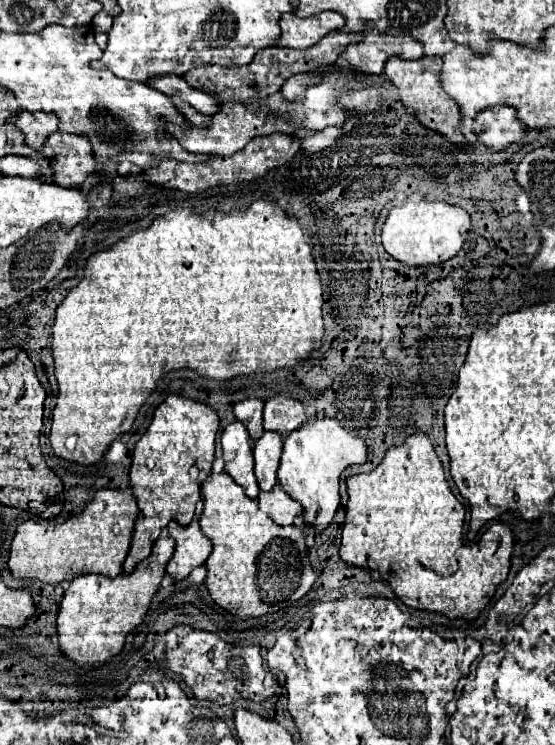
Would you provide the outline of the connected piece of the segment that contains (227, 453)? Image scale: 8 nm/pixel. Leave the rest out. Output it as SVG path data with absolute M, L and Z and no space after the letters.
M235 420L231 422L221 436L223 444L223 458L225 458L225 472L231 474L231 478L243 486L245 494L249 498L257 498L259 484L253 472L253 440L247 432L247 428Z

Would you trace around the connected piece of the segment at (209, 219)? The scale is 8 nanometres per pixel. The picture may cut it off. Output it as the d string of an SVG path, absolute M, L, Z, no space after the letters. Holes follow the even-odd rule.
M259 198L251 202L245 210L231 210L223 212L217 208L209 208L203 212L187 212L177 214L177 210L171 210L165 216L159 216L153 220L149 228L135 230L127 238L119 240L107 250L99 250L87 258L83 280L65 296L65 300L57 306L57 316L53 324L53 358L55 358L55 378L59 382L59 398L57 406L53 410L53 426L51 426L51 446L57 456L79 462L83 466L95 464L103 458L105 450L111 446L111 442L131 430L133 420L141 408L141 404L147 400L149 392L155 388L155 382L163 378L171 368L193 368L201 376L213 378L213 380L227 380L239 374L253 374L253 372L271 372L275 368L289 368L297 366L303 358L309 356L311 350L321 348L323 340L323 286L311 256L311 246L305 240L303 228L299 226L297 218L285 212L277 202ZM75 438L73 450L69 448L67 440Z

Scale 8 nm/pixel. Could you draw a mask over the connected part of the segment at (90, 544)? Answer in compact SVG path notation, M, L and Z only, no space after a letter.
M101 488L83 512L61 524L41 518L23 520L11 544L9 570L17 578L39 578L47 584L61 584L79 572L97 572L113 578L121 572L137 516L139 506L131 490Z

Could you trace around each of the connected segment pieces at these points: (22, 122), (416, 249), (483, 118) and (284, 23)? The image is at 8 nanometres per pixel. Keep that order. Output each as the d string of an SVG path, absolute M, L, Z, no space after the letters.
M21 110L9 116L9 122L13 122L25 134L25 142L35 150L39 150L47 136L57 130L57 116L51 112Z
M411 196L401 206L391 208L385 224L383 224L383 248L391 258L405 262L407 266L433 266L453 258L463 242L467 240L467 232L471 228L469 214L449 202L433 200L429 202L423 196Z
M511 106L487 108L473 120L473 132L491 150L503 150L513 142L521 142L525 130Z
M319 12L309 18L299 18L295 14L285 14L279 20L281 36L277 38L277 46L285 48L309 48L325 34L339 30L345 26L345 18L337 12Z

